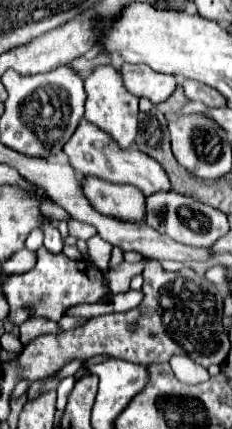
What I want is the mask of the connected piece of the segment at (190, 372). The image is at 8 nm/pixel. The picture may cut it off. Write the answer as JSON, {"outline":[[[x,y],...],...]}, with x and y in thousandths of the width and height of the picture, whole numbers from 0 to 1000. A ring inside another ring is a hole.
{"outline":[[[763,828],[763,832],[737,832],[728,841],[754,879],[789,893],[866,893],[884,883],[901,883],[901,869],[892,860],[875,860],[866,851],[841,851],[832,841],[815,841],[806,832],[789,828]]]}

